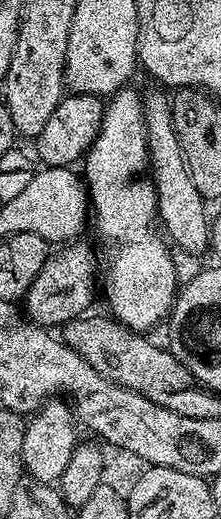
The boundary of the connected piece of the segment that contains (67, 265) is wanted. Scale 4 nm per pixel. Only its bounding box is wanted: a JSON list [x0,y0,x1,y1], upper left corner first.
[23,243,99,327]

